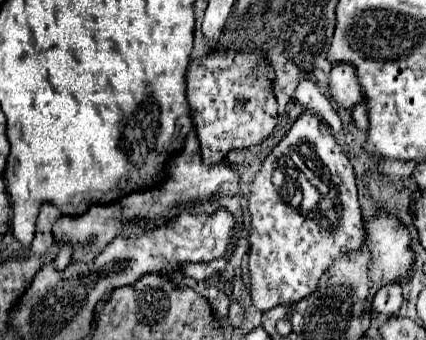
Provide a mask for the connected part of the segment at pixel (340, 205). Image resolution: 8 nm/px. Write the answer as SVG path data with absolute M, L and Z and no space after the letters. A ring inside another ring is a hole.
M313 113L301 115L285 139L267 155L261 171L251 183L249 277L253 305L259 311L269 311L275 305L289 305L305 299L317 291L319 279L341 255L357 253L365 247L367 231L363 225L361 205L357 201L353 165L335 145L327 145L323 159L315 149L319 137L321 121ZM307 171L319 171L321 177L327 177L327 183L333 183L331 207L325 207L323 203L319 209L315 209L315 213L301 213L301 209L293 207L291 199L297 193L299 173Z

